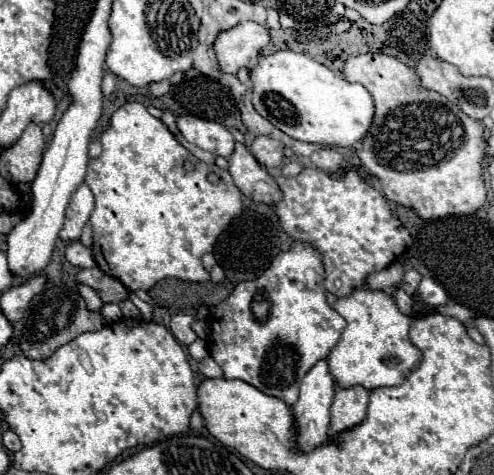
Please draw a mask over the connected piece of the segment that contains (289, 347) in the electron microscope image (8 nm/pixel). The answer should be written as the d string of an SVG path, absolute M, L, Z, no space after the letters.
M293 241L291 249L279 253L273 263L261 273L261 277L255 281L241 281L235 291L211 311L209 325L209 355L223 369L225 379L241 379L257 387L261 393L279 397L287 405L293 405L299 397L301 379L317 361L327 359L329 351L339 341L345 321L325 301L323 265L319 253L305 243Z

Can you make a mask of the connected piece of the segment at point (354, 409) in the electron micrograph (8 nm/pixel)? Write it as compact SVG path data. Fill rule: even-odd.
M363 387L337 389L331 405L331 433L327 441L333 441L343 431L361 425L367 417L367 403L369 403L369 391Z

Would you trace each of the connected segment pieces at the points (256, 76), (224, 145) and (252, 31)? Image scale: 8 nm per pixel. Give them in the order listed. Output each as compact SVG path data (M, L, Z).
M287 49L287 51L275 51L271 55L261 57L253 67L249 67L249 77L253 83L255 111L293 139L329 145L329 147L349 147L349 145L359 143L371 125L373 113L375 113L373 99L363 85L345 81L342 67L339 73L335 73L333 69L327 69L325 65L317 63L315 59L307 55Z
M179 115L177 127L189 143L199 145L201 149L205 149L213 155L229 157L233 153L235 139L221 123L207 121L207 119L195 117L195 115Z
M247 21L235 25L235 29L227 29L215 37L213 51L217 55L221 73L237 73L243 67L249 67L259 51L269 43L269 33L265 25Z

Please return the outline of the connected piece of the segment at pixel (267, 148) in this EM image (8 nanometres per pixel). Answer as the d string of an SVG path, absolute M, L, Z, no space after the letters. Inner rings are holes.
M255 137L251 143L251 153L255 155L255 159L263 165L263 167L279 167L285 159L283 155L285 145L277 139L271 137Z

